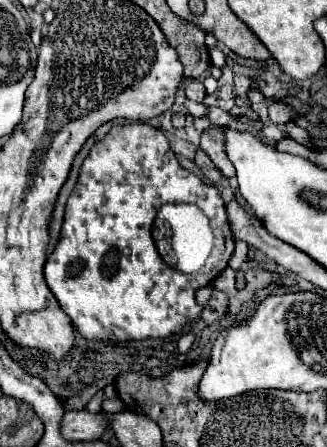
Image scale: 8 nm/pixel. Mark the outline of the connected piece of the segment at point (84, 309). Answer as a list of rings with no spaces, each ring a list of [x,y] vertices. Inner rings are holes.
[[[118,123],[108,131],[102,141],[98,141],[90,149],[78,171],[76,187],[66,203],[66,215],[58,245],[54,247],[52,255],[44,265],[44,279],[54,297],[58,299],[60,307],[72,319],[76,331],[84,335],[84,339],[102,343],[122,343],[134,339],[140,341],[148,337],[168,337],[180,333],[188,323],[198,321],[204,307],[198,305],[196,291],[210,285],[212,279],[226,269],[232,253],[234,237],[226,219],[224,199],[218,187],[212,183],[204,183],[200,177],[186,171],[174,157],[164,133],[156,127],[148,123]],[[166,203],[198,203],[210,219],[216,247],[208,257],[206,265],[192,275],[176,271],[174,267],[164,263],[154,245],[152,225],[156,213]]]

